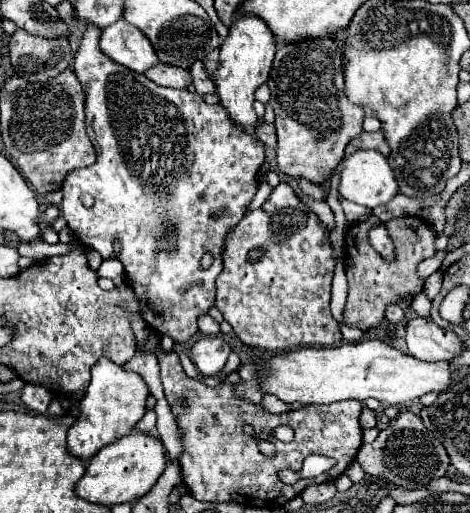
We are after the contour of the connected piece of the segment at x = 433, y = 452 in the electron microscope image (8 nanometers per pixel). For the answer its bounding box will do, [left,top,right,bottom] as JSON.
[355,412,449,490]

